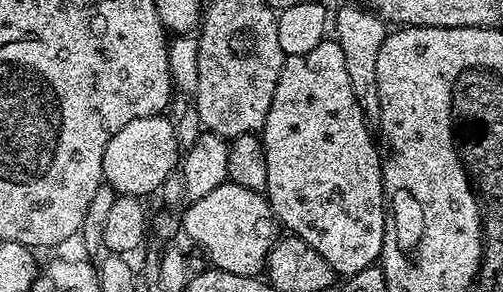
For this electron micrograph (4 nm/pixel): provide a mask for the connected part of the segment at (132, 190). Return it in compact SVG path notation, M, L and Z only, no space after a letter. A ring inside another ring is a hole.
M168 115L135 118L135 122L127 122L111 142L107 142L107 154L103 154L104 183L107 183L117 194L145 198L148 192L153 192L169 175L174 175L179 164L179 145L177 143L174 121L168 120Z

